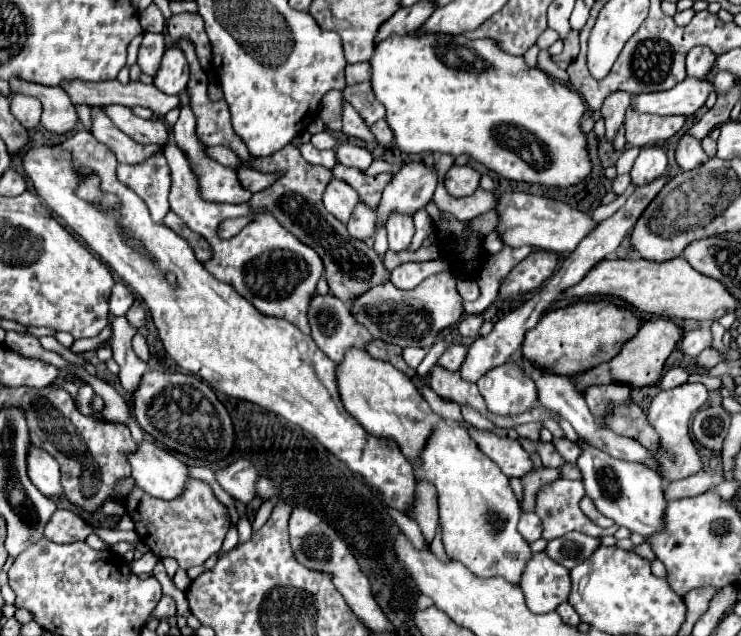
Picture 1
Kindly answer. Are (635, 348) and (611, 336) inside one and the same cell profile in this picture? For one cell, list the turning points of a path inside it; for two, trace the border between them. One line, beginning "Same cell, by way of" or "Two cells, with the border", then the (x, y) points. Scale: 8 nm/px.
Two cells, with the border (577, 376), (593, 370), (593, 368), (601, 364), (606, 364), (615, 358), (623, 349), (623, 346), (639, 333), (640, 327), (644, 322)

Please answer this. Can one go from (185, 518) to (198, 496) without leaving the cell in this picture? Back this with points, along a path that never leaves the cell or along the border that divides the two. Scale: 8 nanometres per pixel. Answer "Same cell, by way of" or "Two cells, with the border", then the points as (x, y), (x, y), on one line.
Same cell, by way of (195, 508)

